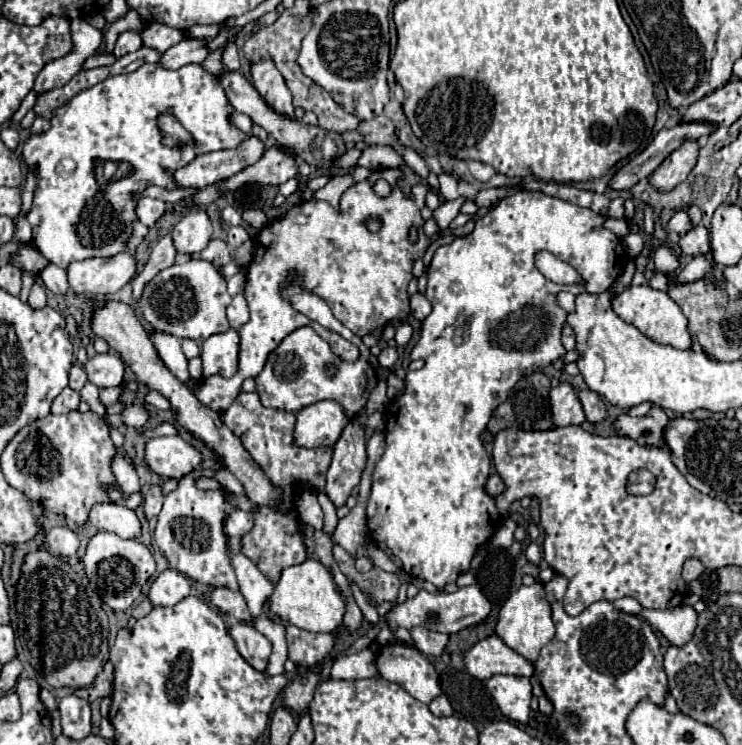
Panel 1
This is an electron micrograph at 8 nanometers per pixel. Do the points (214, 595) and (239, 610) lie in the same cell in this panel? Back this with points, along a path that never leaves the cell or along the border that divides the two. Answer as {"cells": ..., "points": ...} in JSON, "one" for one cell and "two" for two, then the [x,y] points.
{"cells":"one","points":[[229,606]]}

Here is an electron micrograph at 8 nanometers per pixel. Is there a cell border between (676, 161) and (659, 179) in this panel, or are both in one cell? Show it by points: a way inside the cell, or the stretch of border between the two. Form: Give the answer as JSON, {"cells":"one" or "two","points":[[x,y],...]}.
{"cells":"one","points":[[671,167]]}

